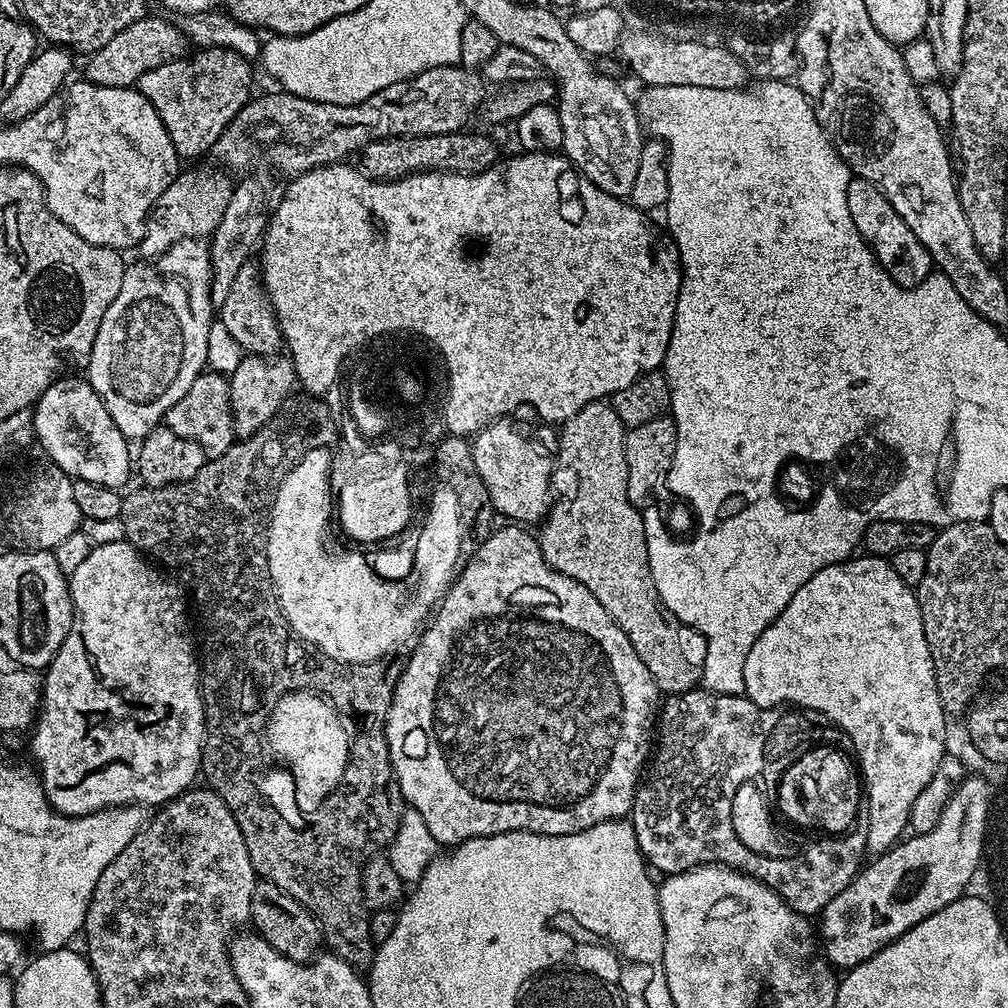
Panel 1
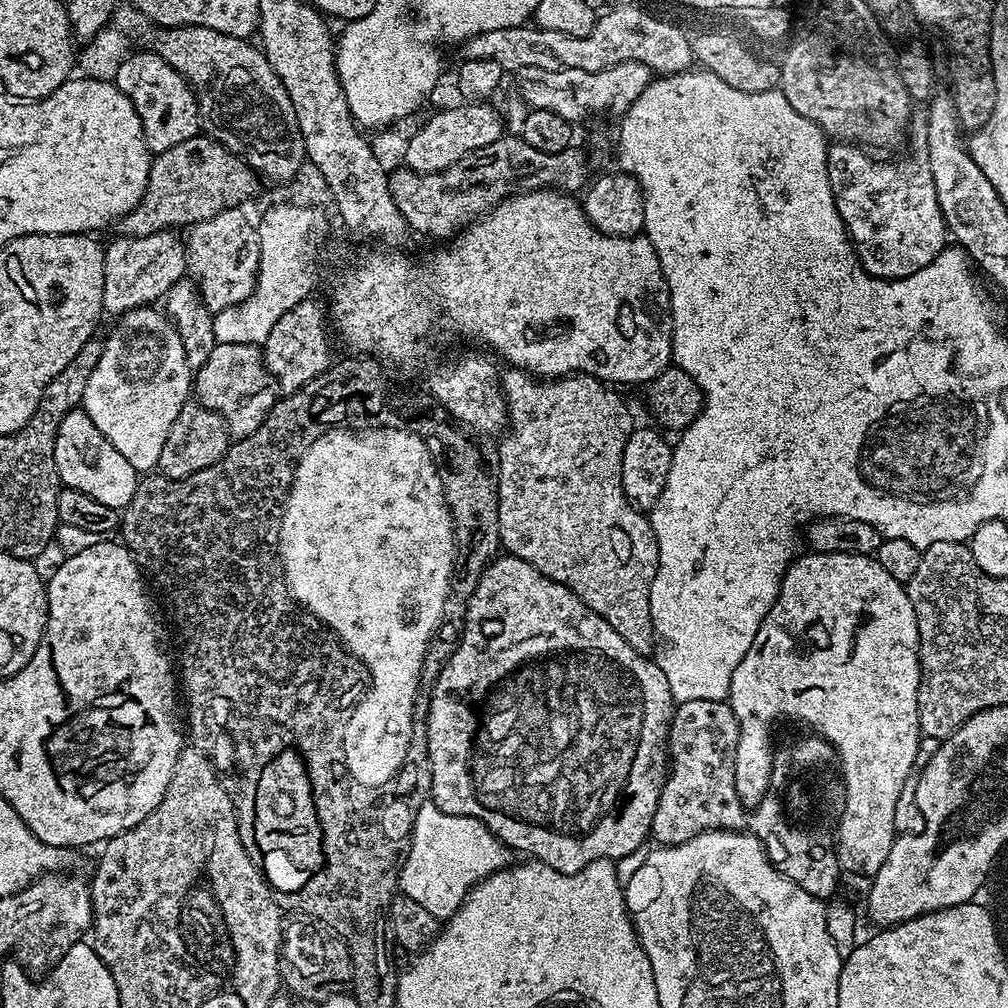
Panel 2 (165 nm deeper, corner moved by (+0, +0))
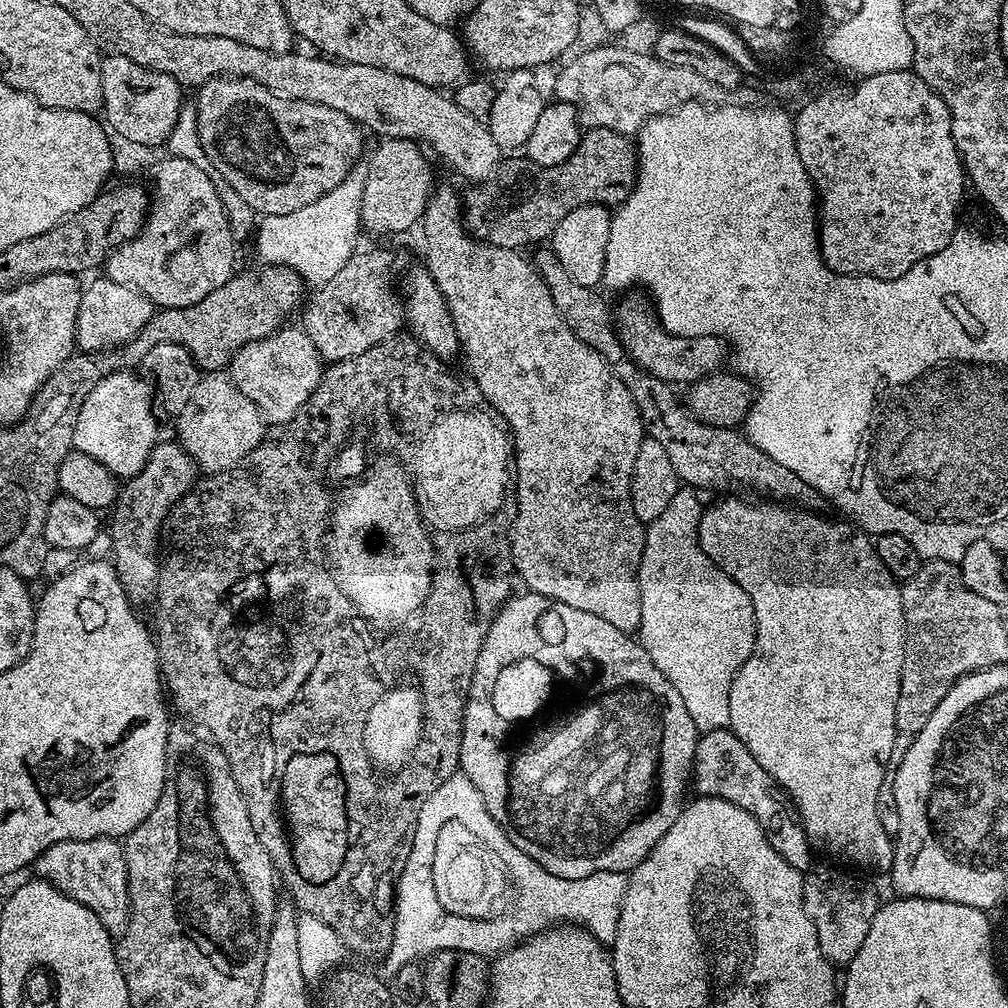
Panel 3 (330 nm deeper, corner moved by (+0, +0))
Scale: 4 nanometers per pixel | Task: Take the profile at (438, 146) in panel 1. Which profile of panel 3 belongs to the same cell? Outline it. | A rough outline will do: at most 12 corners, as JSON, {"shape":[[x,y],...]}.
{"shape":[[589,128],[566,162],[505,159],[466,196],[475,240],[524,250],[619,206],[636,145]]}

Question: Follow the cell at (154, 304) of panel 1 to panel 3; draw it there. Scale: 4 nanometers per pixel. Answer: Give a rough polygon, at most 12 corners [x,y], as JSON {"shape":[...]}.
{"shape":[[109,371],[86,394],[75,451],[116,478],[158,443],[154,388]]}

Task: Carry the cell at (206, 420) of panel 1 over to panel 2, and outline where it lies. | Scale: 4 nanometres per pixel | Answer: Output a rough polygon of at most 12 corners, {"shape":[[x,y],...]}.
{"shape":[[218,344],[194,396],[233,441],[262,426],[276,380],[255,344]]}

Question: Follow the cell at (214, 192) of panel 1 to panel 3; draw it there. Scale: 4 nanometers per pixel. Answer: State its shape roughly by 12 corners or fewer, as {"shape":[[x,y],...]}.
{"shape":[[101,278],[80,293],[76,348],[100,354],[133,340],[154,305]]}

